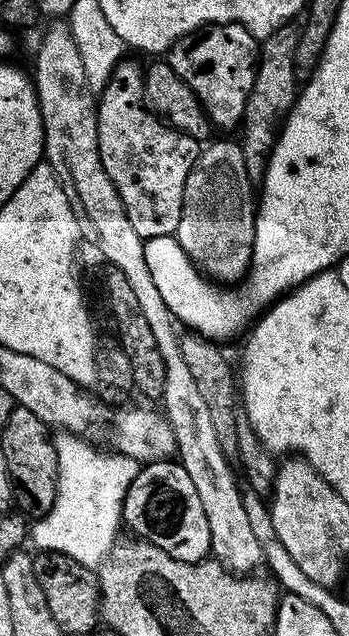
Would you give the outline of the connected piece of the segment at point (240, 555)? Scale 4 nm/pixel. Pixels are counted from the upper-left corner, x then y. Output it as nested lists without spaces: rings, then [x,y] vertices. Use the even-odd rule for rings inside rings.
[[[55,20],[54,26],[42,37],[38,45],[38,58],[34,61],[34,73],[32,69],[32,80],[34,90],[38,92],[38,106],[42,116],[42,130],[44,131],[44,161],[56,171],[64,191],[68,195],[68,203],[78,220],[78,228],[81,236],[86,237],[98,248],[98,253],[103,257],[106,265],[120,267],[120,272],[128,279],[132,292],[140,302],[140,311],[144,314],[146,321],[156,338],[156,347],[160,347],[160,355],[164,358],[164,391],[160,398],[161,412],[165,413],[172,431],[176,435],[177,460],[188,471],[192,483],[196,486],[196,492],[200,494],[200,503],[204,503],[204,515],[208,515],[208,531],[210,532],[210,553],[232,573],[239,575],[250,575],[262,561],[262,545],[258,542],[258,533],[250,522],[250,513],[242,502],[242,493],[238,490],[238,481],[230,470],[231,458],[224,455],[220,447],[220,439],[216,439],[216,427],[212,427],[211,412],[207,404],[196,388],[195,380],[192,379],[191,368],[187,366],[181,350],[179,341],[180,333],[175,328],[176,322],[168,303],[164,303],[156,283],[152,279],[152,271],[148,271],[148,259],[144,259],[144,247],[146,241],[140,235],[136,235],[132,223],[128,223],[128,211],[112,183],[108,179],[108,171],[104,171],[104,163],[100,163],[100,151],[98,150],[98,102],[96,94],[88,87],[88,78],[84,75],[84,62],[80,60],[80,50],[76,48],[76,39],[72,37],[72,31],[65,20]]]

